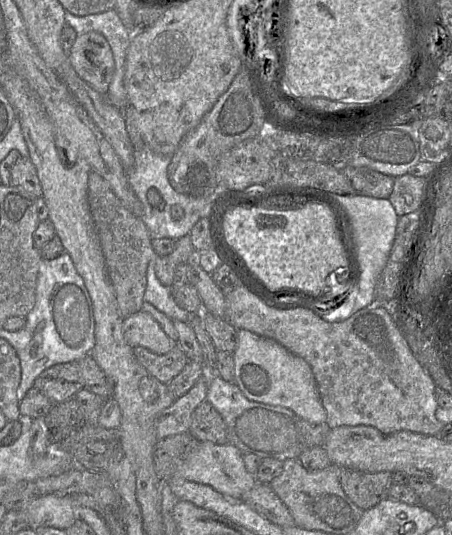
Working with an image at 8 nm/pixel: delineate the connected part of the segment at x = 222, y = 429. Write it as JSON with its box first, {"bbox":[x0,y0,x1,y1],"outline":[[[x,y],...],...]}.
{"bbox":[189,400,228,445],"outline":[[[207,400],[193,411],[189,432],[198,441],[219,445],[228,443],[226,424],[220,413]]]}

